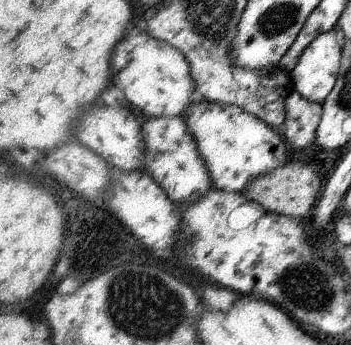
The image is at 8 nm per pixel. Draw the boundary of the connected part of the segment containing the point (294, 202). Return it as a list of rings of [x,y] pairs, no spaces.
[[[287,161],[285,165],[257,177],[243,189],[242,193],[246,198],[260,203],[269,212],[309,220],[313,213],[313,205],[319,197],[319,187],[321,187],[319,174],[310,165],[301,161]]]

